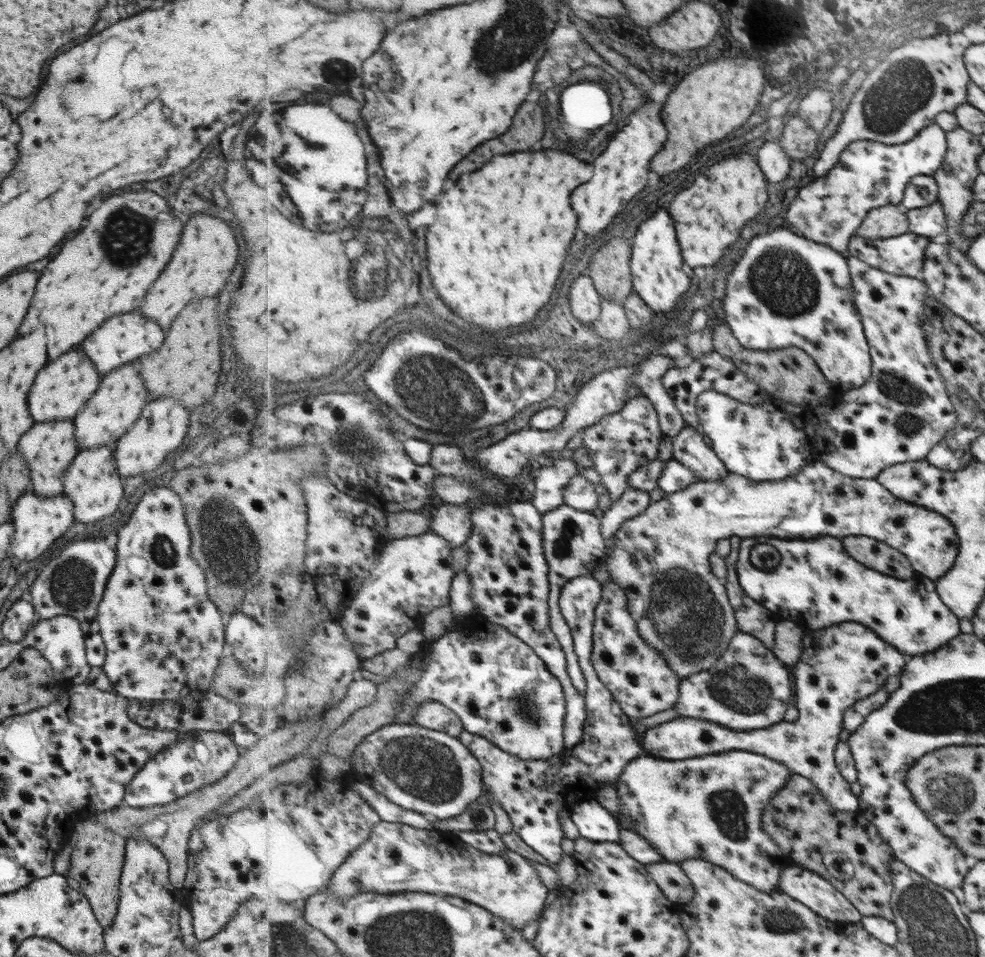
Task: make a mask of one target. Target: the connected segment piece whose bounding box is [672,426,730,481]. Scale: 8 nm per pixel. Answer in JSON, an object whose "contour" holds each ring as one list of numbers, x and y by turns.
{"contour":[[685,427,674,438,674,458,683,466,690,468,701,481,715,481,725,478,730,473,715,453,703,440,695,427]]}

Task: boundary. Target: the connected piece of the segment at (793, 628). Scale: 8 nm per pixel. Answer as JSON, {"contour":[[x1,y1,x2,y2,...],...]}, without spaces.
{"contour":[[781,621,777,625,776,645,773,652,786,665,797,666,802,661,803,634,805,628,793,621]]}

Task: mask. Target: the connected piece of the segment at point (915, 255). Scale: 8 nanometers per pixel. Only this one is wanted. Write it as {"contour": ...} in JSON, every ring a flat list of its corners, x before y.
{"contour":[[911,232,885,240,869,240,856,235,851,241,849,256,863,259,891,274,922,279,928,243,927,237]]}

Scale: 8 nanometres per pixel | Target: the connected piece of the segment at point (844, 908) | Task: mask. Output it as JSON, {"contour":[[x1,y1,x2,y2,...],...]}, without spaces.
{"contour":[[792,864,783,869,778,888,831,921,856,923,863,918,834,883,805,867]]}

